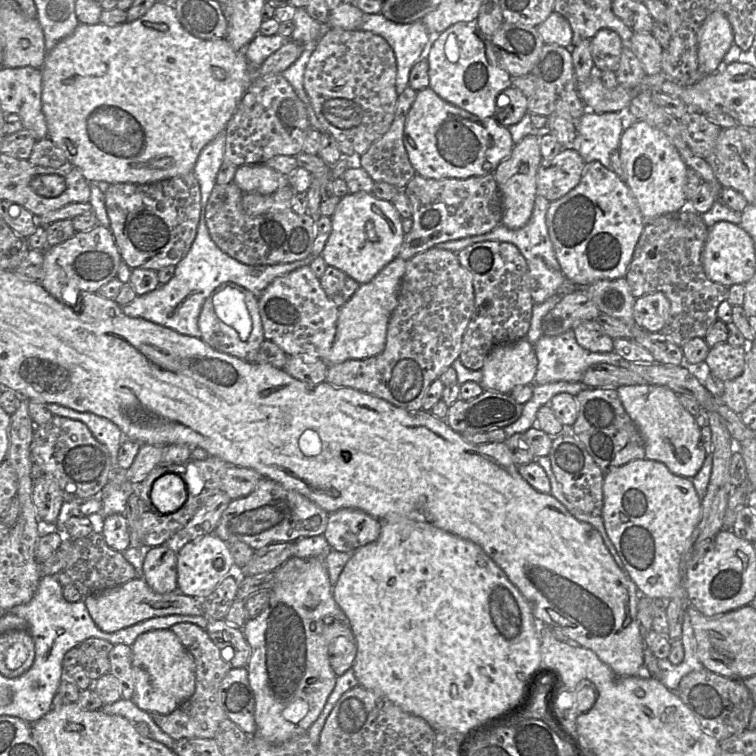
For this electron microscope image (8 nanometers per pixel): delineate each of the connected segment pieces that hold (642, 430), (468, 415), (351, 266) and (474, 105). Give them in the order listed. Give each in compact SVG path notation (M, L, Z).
M649 384L621 386L617 392L643 439L645 458L664 463L675 475L694 478L707 454L701 439L701 428L695 417L682 406L679 395L669 388Z
M483 391L474 399L454 402L445 420L459 434L488 433L516 422L522 409L511 394Z
M363 191L357 193L349 192L347 195L343 196L340 199L338 205L336 206L334 214L328 217L331 217L332 219L332 231L321 253L321 256L323 256L323 259L328 266L340 269L341 271L352 277L354 280L356 280L359 284L370 282L386 265L388 265L392 260L398 257L405 234L402 226L402 217L391 201L378 199L373 195L373 193L367 193Z
M458 22L440 33L426 60L429 65L429 87L444 101L480 119L494 117L497 96L512 86L512 77L499 65L489 38L478 30L475 22Z

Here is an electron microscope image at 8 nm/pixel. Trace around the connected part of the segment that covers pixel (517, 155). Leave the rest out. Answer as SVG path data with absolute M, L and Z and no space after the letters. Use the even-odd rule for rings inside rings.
M537 132L514 145L511 154L497 166L494 177L502 198L501 223L509 229L520 229L529 221L537 196L537 173L542 163Z

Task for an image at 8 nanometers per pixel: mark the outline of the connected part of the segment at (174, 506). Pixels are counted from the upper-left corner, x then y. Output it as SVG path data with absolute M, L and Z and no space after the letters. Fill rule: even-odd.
M175 473L161 475L153 483L150 499L158 512L173 513L186 501L187 491L182 478Z

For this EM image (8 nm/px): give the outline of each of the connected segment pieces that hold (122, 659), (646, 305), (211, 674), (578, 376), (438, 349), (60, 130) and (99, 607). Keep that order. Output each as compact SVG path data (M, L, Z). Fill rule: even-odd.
M125 644L113 645L109 653L110 673L121 685L121 696L130 700L134 695L134 673L132 668L132 649Z
M656 292L636 299L635 322L649 332L660 332L669 317L670 301L663 292Z
M188 622L176 623L170 629L194 658L196 666L195 691L188 700L179 705L170 714L150 714L155 723L160 727L160 729L174 740L180 740L182 738L214 738L220 723L227 718L226 713L222 708L220 687L223 678L232 667L229 662L223 658L221 650L210 639L205 629L202 629L195 624Z
M574 330L559 336L542 336L536 342L535 352L538 360L537 371L532 385L540 386L555 382L581 382L585 371L593 365L609 364L620 366L623 359L615 351L610 353L593 353L583 349L576 341Z
M432 247L406 261L398 304L388 323L384 350L367 359L350 359L328 366L326 382L334 387L350 387L384 399L408 412L418 412L433 381L460 356L462 340L474 313L474 288L471 274L460 264L457 254Z
M165 2L155 3L142 17L133 22L115 26L79 23L72 34L59 41L51 51L45 53L44 64L40 69L42 72L42 104L48 127L48 137L63 150L68 162L79 169L89 183L148 184L185 175L193 171L202 149L219 133L226 131L228 122L253 80L267 74L282 73L300 57L301 52L301 44L290 39L272 53L258 69L253 70L246 58L245 49L235 50L226 38L204 40L195 37L182 26L175 8Z
M141 576L120 586L86 596L83 600L95 624L105 632L118 631L152 617L204 614L200 599L187 596L179 590L164 594L156 593Z

